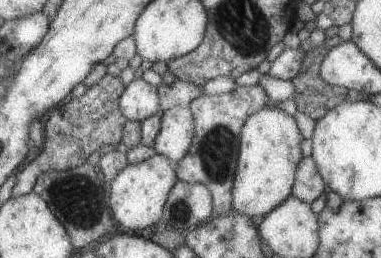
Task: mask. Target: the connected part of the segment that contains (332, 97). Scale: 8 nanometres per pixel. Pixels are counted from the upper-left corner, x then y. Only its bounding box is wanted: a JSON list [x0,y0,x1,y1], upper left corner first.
[292,43,349,120]

